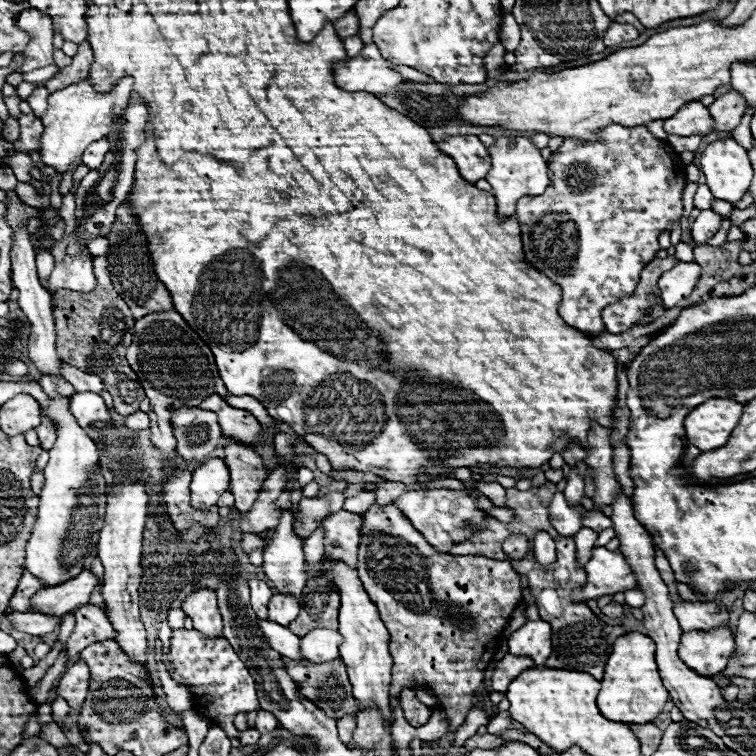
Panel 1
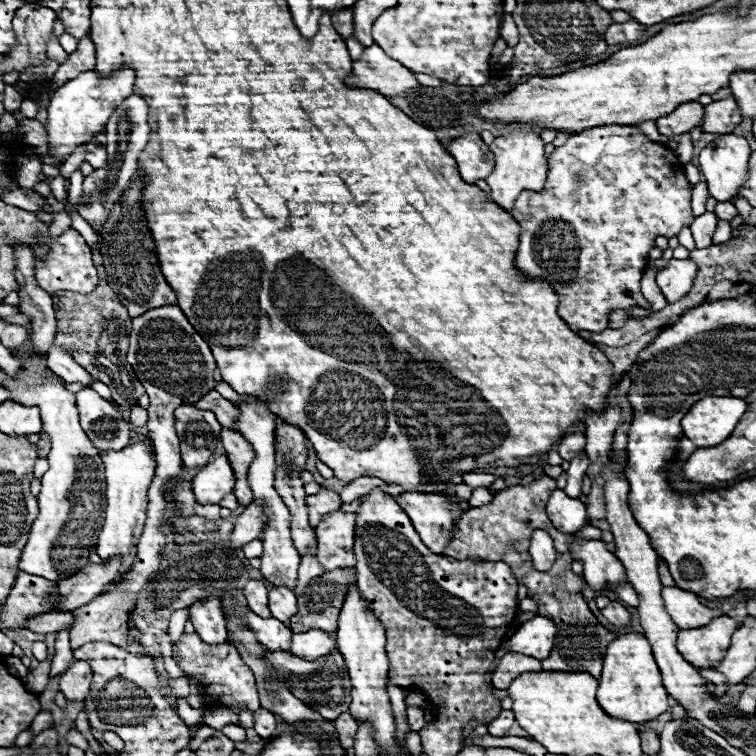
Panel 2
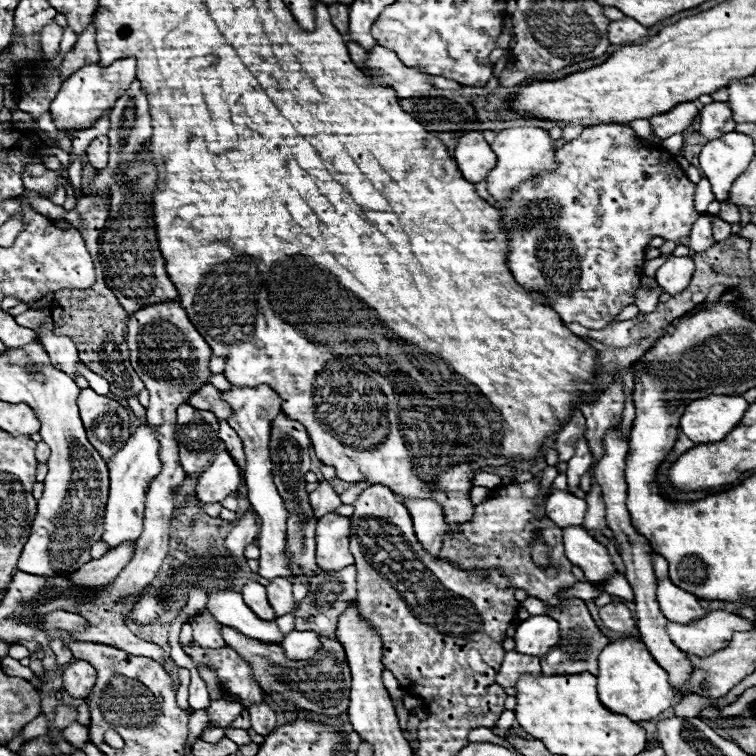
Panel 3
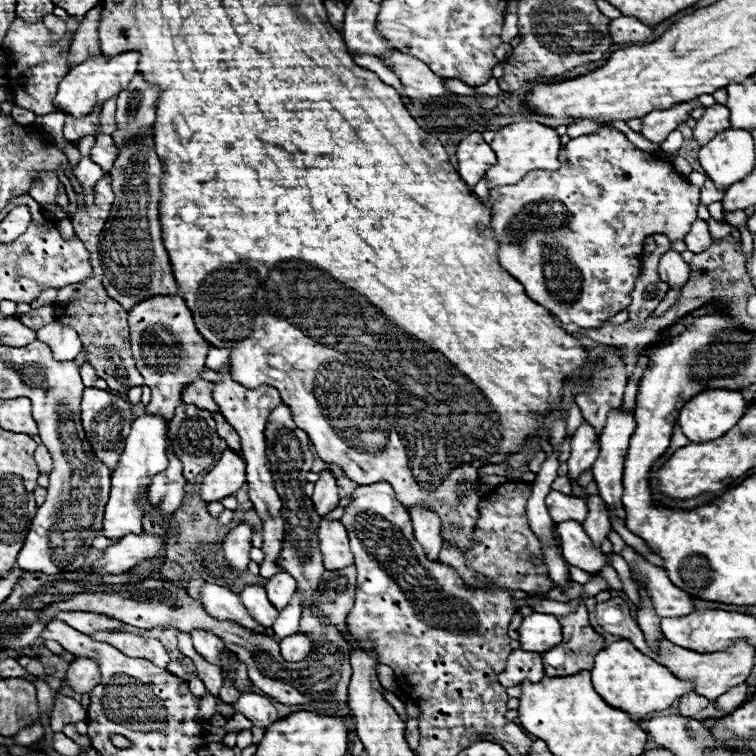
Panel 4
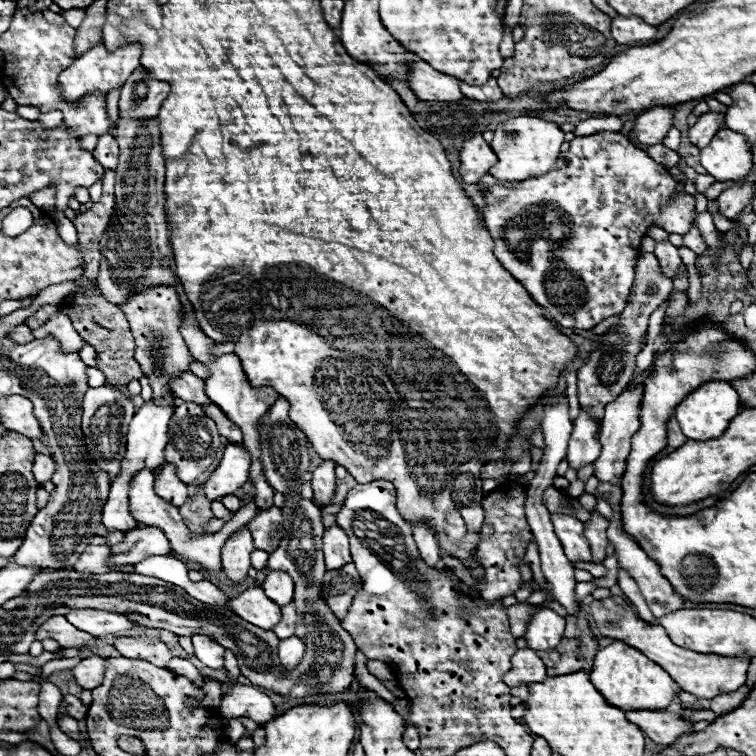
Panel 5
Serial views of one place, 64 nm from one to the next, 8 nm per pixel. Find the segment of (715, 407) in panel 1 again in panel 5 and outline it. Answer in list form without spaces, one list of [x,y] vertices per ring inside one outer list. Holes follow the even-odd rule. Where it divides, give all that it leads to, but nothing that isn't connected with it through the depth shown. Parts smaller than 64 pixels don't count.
[[[706,382],[698,390],[688,394],[688,398],[682,400],[682,404],[676,408],[674,416],[680,422],[682,432],[690,440],[712,440],[712,438],[722,436],[726,426],[730,426],[732,418],[740,412],[742,412],[740,410],[740,396],[736,394],[736,390],[730,384],[726,384],[726,382]]]

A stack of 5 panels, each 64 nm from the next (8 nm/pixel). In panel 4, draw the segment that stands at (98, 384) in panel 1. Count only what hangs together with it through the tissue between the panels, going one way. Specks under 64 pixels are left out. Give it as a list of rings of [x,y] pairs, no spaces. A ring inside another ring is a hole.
[[[60,320],[46,324],[36,334],[42,342],[48,342],[48,346],[50,346],[50,350],[58,362],[74,360],[82,352],[82,344],[80,344],[78,334],[72,328],[62,326]]]

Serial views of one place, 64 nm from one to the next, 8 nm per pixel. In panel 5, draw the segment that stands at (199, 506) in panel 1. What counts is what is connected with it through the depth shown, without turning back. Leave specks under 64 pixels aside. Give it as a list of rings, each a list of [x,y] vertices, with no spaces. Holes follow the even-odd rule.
[[[228,444],[218,468],[210,474],[204,484],[204,494],[208,500],[218,500],[222,496],[234,494],[248,482],[250,456],[242,444]]]

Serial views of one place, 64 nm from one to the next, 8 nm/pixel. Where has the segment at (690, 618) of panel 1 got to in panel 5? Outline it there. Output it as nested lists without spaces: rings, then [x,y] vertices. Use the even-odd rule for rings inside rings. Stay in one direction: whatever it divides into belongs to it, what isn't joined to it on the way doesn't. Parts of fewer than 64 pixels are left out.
[[[600,484],[600,486],[598,486],[598,494],[600,494],[600,498],[604,498],[604,500],[612,506],[612,510],[614,510],[614,518],[610,520],[610,528],[608,528],[608,540],[610,540],[610,542],[614,544],[614,548],[616,548],[616,558],[618,558],[620,566],[626,568],[626,570],[630,572],[630,576],[638,582],[640,592],[642,592],[642,596],[646,598],[646,602],[648,602],[650,610],[652,610],[652,614],[654,614],[656,618],[662,618],[664,614],[682,610],[682,606],[684,606],[684,602],[686,602],[684,596],[680,596],[678,592],[674,592],[672,584],[660,574],[658,564],[656,564],[654,560],[650,560],[650,558],[646,556],[646,552],[644,552],[640,546],[636,546],[632,540],[628,540],[628,538],[622,534],[622,530],[620,530],[620,518],[622,518],[622,516],[620,516],[620,498],[622,498],[620,486]]]

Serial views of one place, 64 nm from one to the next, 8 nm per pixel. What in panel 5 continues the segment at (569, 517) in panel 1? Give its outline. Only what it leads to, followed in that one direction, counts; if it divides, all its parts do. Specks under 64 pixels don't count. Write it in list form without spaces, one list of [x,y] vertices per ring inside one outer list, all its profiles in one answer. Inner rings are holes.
[[[550,486],[550,488],[544,492],[544,504],[546,504],[546,508],[548,508],[552,514],[572,514],[572,516],[580,518],[582,522],[590,520],[590,512],[584,510],[576,498],[562,496],[562,492],[556,490],[554,486]]]

